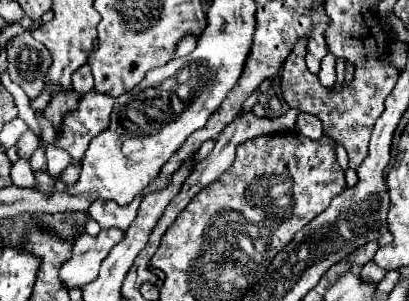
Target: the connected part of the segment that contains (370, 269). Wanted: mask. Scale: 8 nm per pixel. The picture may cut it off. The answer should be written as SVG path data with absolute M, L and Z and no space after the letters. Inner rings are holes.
M371 260L371 262L367 262L367 264L361 268L361 278L363 278L363 280L379 282L383 276L385 276L385 270L383 270L383 268L379 268L373 260Z

